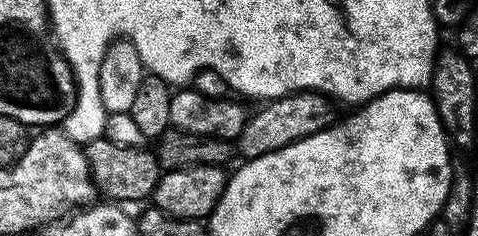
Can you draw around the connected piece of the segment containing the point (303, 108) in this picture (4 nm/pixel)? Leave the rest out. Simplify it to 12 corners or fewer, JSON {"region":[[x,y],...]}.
{"region":[[294,92],[263,103],[238,135],[246,160],[329,128],[331,101]]}

